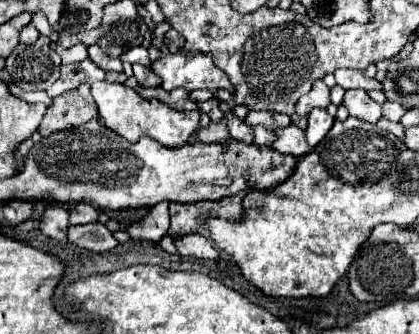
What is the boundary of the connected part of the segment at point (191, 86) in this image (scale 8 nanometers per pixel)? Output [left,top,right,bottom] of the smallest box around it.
[152,51,234,91]

